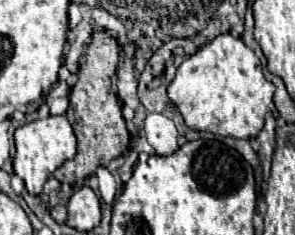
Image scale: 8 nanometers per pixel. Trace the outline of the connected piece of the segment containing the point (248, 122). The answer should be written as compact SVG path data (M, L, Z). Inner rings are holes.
M232 34L216 36L186 58L168 86L168 98L176 104L188 128L244 140L256 138L262 130L264 116L272 108L272 96L274 86L264 78L260 60Z

